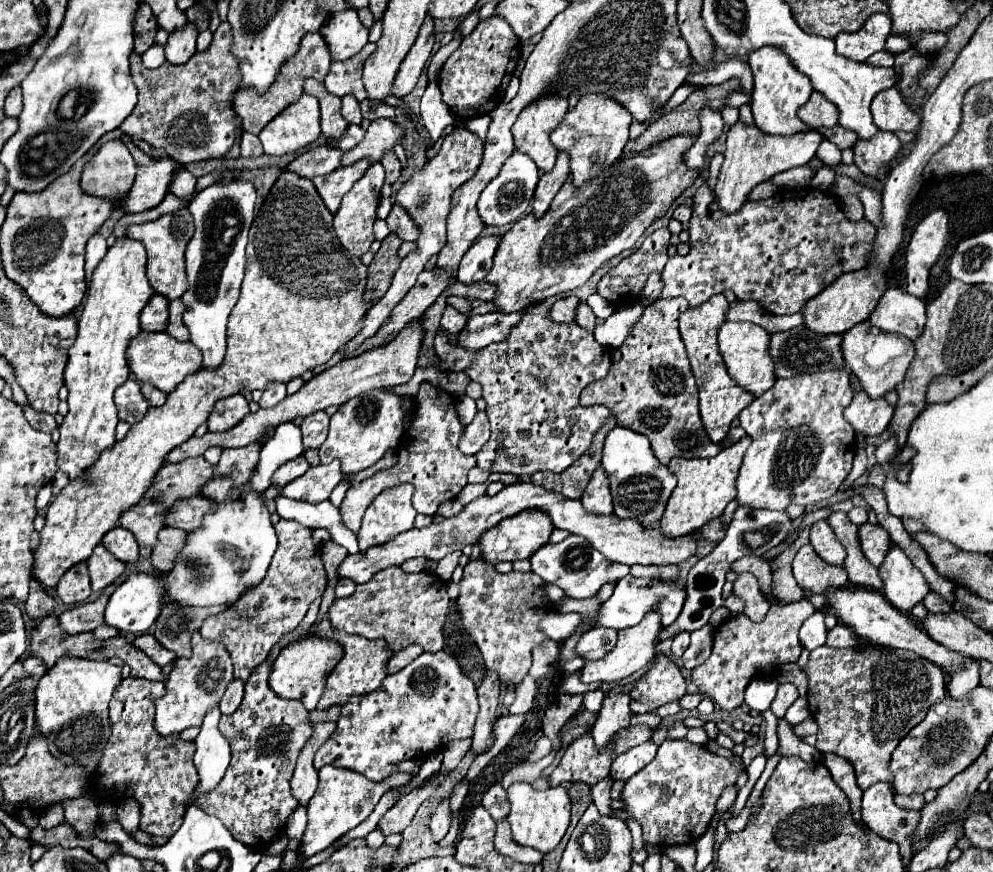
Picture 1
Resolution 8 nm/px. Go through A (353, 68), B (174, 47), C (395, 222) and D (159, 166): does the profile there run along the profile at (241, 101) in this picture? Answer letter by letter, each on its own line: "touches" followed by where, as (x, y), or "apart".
A: touches (328, 70)
B: apart
C: apart
D: apart

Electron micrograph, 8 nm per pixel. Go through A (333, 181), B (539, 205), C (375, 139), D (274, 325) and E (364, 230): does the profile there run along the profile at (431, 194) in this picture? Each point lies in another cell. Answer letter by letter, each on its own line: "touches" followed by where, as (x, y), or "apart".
A: apart
B: apart
C: apart
D: touches (360, 328)
E: apart

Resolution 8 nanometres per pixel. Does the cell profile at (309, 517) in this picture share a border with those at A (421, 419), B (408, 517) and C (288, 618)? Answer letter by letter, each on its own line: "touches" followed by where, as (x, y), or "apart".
A: touches (344, 523)
B: touches (357, 542)
C: touches (298, 522)

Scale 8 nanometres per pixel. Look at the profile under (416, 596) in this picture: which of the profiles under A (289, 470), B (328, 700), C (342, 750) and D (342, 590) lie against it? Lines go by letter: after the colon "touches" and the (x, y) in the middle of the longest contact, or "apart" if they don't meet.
A: apart
B: touches (358, 634)
C: touches (433, 652)
D: touches (348, 596)

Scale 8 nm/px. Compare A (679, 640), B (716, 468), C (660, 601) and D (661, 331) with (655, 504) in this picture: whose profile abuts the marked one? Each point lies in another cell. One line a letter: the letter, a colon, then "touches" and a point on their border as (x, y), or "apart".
A: apart
B: touches (670, 493)
C: apart
D: touches (648, 442)

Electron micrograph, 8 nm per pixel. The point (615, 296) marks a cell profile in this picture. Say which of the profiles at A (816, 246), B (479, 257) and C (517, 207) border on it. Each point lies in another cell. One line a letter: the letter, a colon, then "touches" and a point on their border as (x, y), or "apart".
A: touches (665, 264)
B: apart
C: apart

